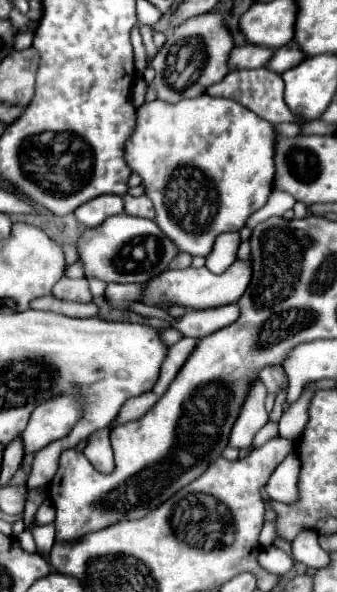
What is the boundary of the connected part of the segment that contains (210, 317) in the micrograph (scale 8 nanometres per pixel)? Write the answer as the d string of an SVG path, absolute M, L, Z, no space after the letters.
M229 304L223 308L209 308L209 310L189 310L181 320L175 320L173 326L183 336L205 338L229 324L233 324L239 316L237 304Z

